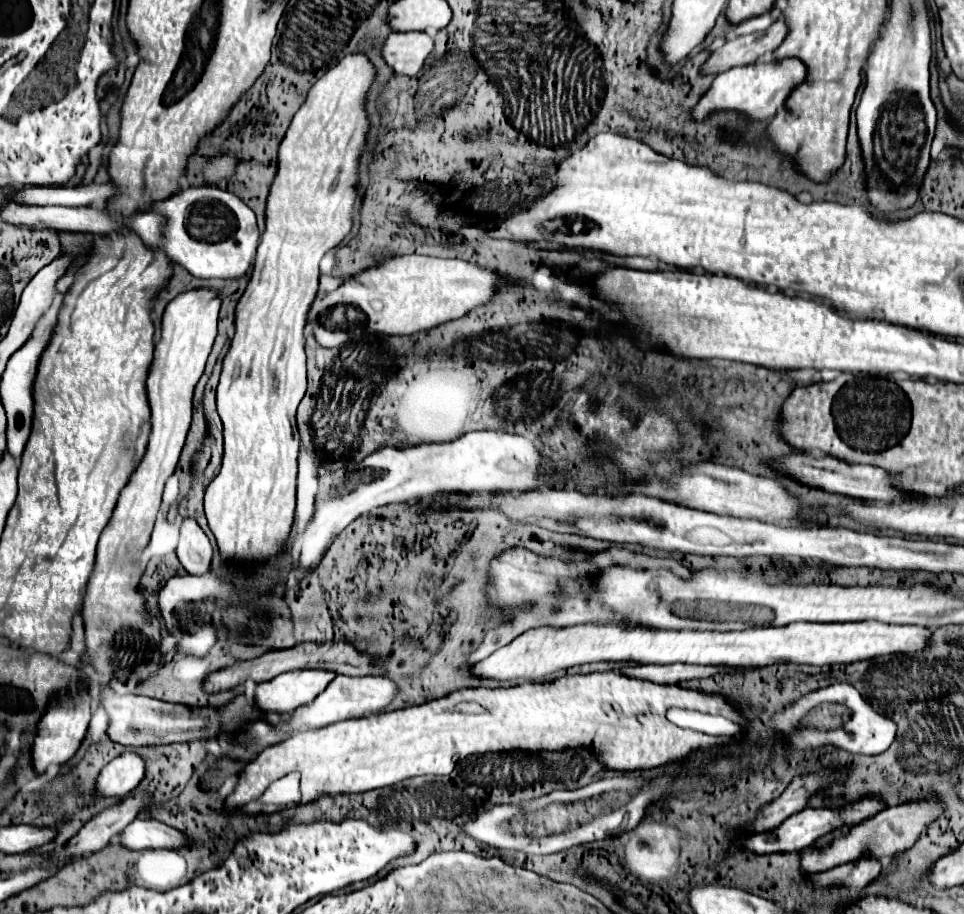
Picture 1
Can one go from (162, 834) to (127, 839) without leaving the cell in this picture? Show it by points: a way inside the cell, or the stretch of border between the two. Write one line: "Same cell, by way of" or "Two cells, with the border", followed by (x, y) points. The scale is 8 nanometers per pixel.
Same cell, by way of (145, 833)

